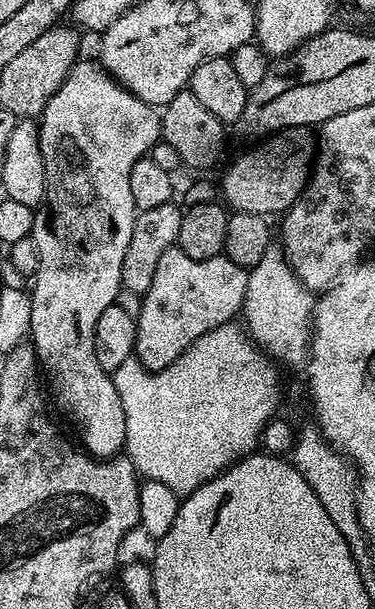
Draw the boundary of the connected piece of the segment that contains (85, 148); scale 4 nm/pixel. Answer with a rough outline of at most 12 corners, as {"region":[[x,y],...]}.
{"region":[[77,60],[39,122],[30,344],[79,444],[124,449],[94,351],[161,114]]}

